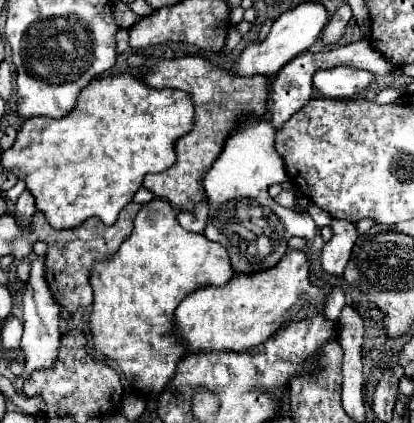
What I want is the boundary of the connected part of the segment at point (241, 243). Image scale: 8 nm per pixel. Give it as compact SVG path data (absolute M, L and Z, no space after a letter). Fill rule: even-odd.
M251 118L235 130L207 172L203 186L209 200L209 224L205 236L227 248L235 272L255 272L275 266L287 252L287 240L299 232L315 232L309 214L279 206L267 192L271 184L287 180L283 158L275 150L275 128L265 118ZM245 232L255 232L257 242L247 242Z

